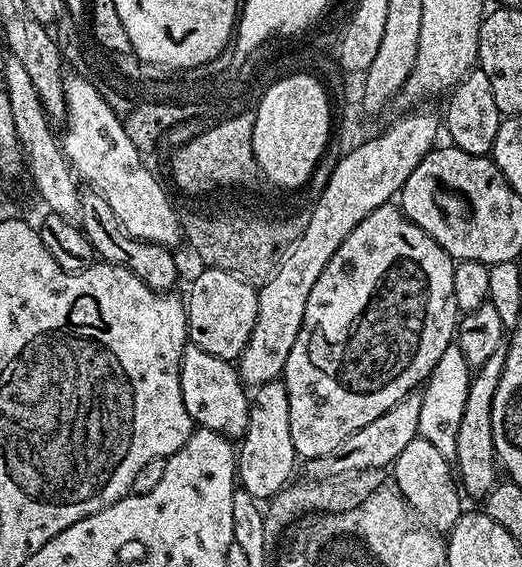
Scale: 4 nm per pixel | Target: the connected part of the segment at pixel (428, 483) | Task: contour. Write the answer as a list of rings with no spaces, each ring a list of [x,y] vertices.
[[[421,435],[416,436],[412,443],[408,443],[408,447],[404,447],[404,451],[400,451],[392,466],[392,479],[400,487],[406,502],[417,511],[418,516],[431,530],[443,535],[449,534],[454,524],[461,519],[464,512],[464,497],[452,472],[451,462],[444,455],[440,455],[440,451],[436,451],[436,447],[428,443],[428,439]]]

